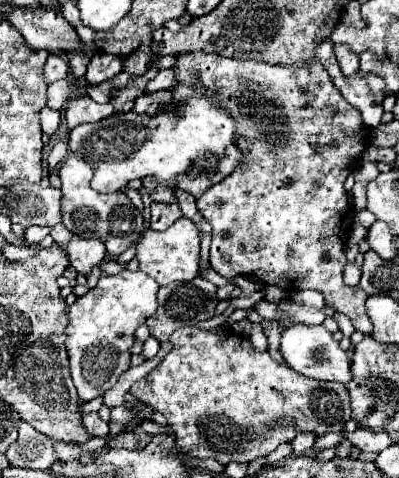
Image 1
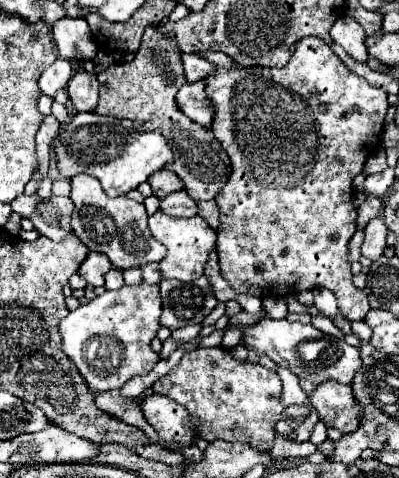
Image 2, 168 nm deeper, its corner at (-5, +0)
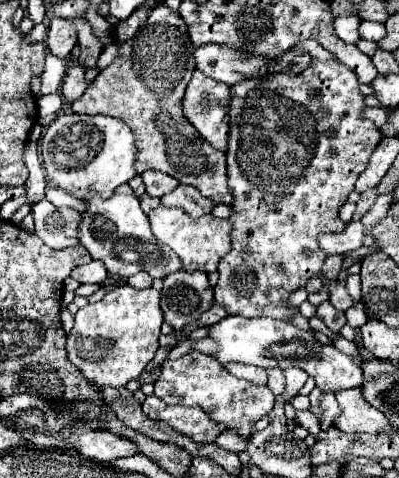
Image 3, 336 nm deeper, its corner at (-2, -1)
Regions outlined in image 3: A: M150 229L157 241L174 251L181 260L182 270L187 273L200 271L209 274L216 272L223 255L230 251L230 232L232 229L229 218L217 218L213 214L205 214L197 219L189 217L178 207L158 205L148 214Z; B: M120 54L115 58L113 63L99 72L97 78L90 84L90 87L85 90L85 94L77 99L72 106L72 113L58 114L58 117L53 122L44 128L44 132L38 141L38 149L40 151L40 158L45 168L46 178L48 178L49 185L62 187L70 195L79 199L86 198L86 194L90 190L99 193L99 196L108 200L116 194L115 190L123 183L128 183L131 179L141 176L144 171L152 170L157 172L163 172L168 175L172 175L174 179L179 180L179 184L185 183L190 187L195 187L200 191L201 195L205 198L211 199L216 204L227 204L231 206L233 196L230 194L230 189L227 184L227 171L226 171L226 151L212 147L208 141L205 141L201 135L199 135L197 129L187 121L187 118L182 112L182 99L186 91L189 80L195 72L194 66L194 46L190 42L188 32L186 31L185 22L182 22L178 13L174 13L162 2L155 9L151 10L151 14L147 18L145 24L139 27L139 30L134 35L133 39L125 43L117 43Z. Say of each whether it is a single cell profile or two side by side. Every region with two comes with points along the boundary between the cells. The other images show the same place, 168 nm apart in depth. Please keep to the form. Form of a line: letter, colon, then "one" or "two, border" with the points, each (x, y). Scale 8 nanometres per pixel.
A: one
B: two, border (72, 112), (110, 115), (122, 120), (133, 135), (136, 146), (135, 169), (138, 175)

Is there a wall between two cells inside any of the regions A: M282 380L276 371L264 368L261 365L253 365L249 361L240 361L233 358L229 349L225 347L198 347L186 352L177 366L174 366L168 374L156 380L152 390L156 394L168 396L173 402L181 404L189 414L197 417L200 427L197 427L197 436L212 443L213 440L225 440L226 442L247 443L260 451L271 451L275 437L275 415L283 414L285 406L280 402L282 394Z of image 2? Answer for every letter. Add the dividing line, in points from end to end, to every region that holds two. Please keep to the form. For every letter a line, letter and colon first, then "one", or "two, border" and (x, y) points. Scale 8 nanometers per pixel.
A: one

